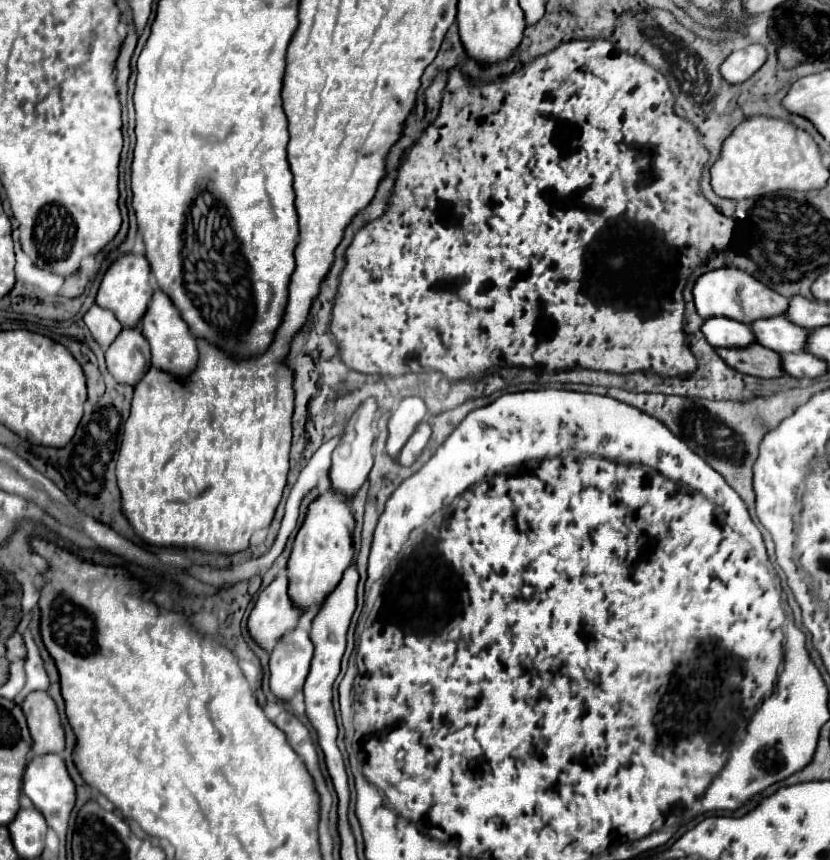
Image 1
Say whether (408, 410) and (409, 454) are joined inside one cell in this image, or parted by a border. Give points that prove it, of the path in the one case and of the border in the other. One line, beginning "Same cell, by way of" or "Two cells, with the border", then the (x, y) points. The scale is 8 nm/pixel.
Two cells, with the border (398, 461), (399, 454), (401, 453), (403, 446), (405, 446), (407, 440), (411, 438), (413, 432), (415, 432), (417, 426), (421, 422)

